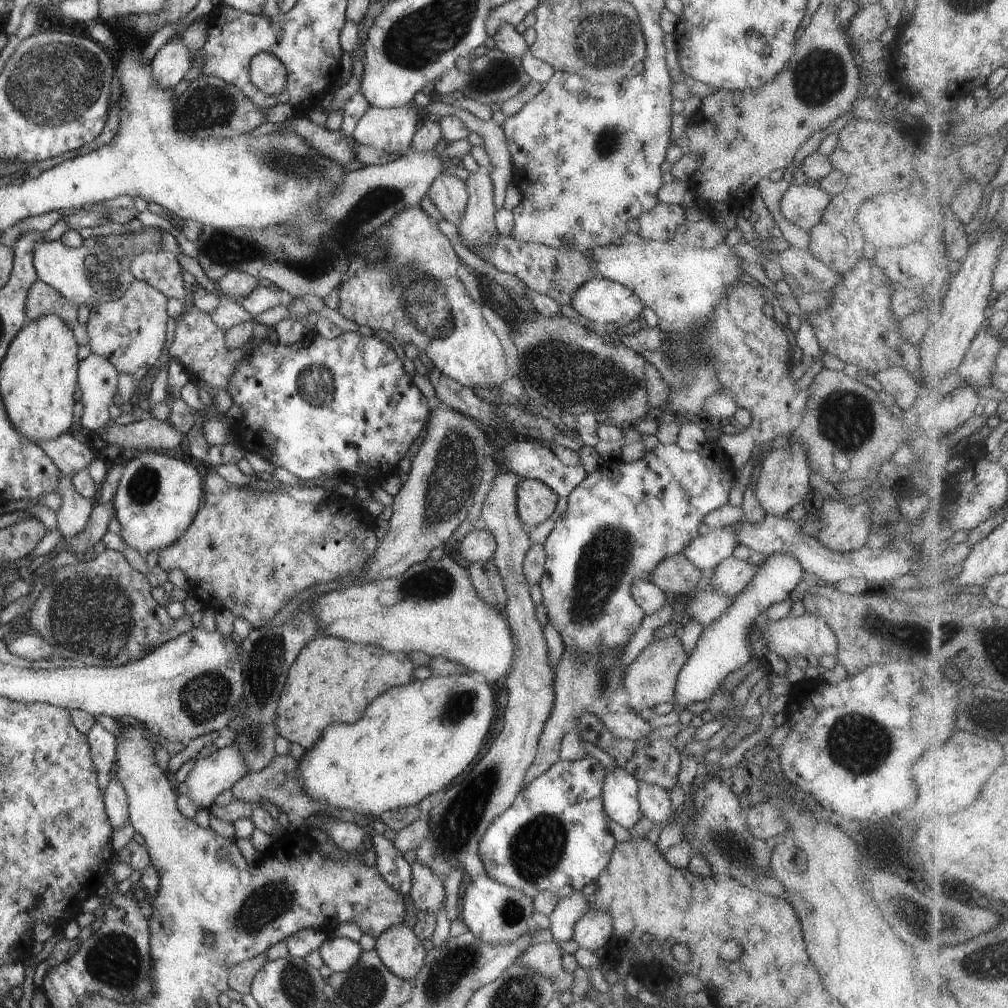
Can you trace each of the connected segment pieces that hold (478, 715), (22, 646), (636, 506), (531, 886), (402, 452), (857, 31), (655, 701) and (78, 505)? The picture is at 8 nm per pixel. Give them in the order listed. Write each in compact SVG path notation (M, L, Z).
M455 673L449 676L433 676L426 680L413 680L409 684L390 688L375 700L372 700L364 712L364 716L353 724L336 724L326 728L318 743L299 762L300 783L305 792L315 800L328 804L338 809L349 809L353 812L373 815L379 817L383 812L418 805L425 797L444 790L453 779L464 773L469 768L470 763L479 755L482 750L484 738L490 732L492 720L495 715L496 696L494 690L486 680L477 680L472 675Z
M35 632L12 635L5 644L10 654L29 662L56 656L56 650Z
M659 444L656 449L647 452L642 456L641 460L632 463L620 464L616 470L610 470L603 463L596 472L592 472L586 476L583 482L580 482L568 499L568 510L560 516L555 522L555 528L543 546L546 552L545 572L543 573L540 587L544 596L542 600L543 606L546 608L549 622L560 632L566 647L575 647L581 655L587 659L600 655L603 651L610 649L624 648L629 641L630 636L641 626L641 621L645 618L644 610L635 604L632 599L630 588L635 579L646 579L652 575L658 562L665 557L683 553L686 546L699 534L698 530L707 513L718 509L719 507L729 504L730 490L732 490L732 482L735 482L735 474L732 474L731 464L727 464L722 468L722 464L718 464L712 456L698 456L696 452L686 452L677 444Z
M584 756L582 760L570 762L568 760L559 760L553 766L550 766L542 775L534 778L533 782L530 782L523 789L518 792L514 803L486 828L480 843L478 844L478 854L481 857L482 863L484 863L484 869L486 873L497 882L522 890L528 897L536 897L541 891L547 891L554 894L559 900L563 897L572 895L573 893L582 891L583 888L591 881L600 875L600 872L610 863L610 858L617 841L614 838L610 828L608 827L608 818L606 810L603 806L603 785L606 780L607 768L604 767L596 758L592 756Z
M342 332L337 338L324 339L318 334L306 334L304 340L292 345L272 344L266 338L254 351L249 351L240 362L234 375L230 378L228 393L232 396L234 404L244 409L243 420L230 420L233 428L233 435L236 437L236 444L245 450L262 454L266 461L274 467L282 467L303 480L311 480L324 474L358 474L369 483L381 485L389 476L397 472L400 460L406 457L410 446L415 442L422 429L429 422L431 408L428 398L420 392L418 386L414 384L413 378L408 375L403 366L403 362L398 359L394 350L382 342L379 338L364 336L357 332Z
M880 1L860 7L847 28L851 45L856 49L859 44L876 41L889 27L888 16Z
M675 636L654 639L652 644L640 652L640 656L625 670L623 686L626 687L628 700L626 706L636 715L647 714L653 707L661 703L675 702L677 677L685 666L687 655L682 642Z
M61 474L59 488L56 490L62 496L62 507L58 510L58 526L63 536L76 537L84 532L89 522L93 501L80 497L75 492L71 478Z

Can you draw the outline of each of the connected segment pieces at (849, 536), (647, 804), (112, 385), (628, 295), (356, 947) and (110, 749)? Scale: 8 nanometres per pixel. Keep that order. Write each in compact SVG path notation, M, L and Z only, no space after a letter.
M828 498L820 510L821 526L817 540L835 552L853 552L865 547L870 536L870 510L873 505L848 506Z
M640 783L638 799L643 815L656 825L670 821L675 812L671 804L671 797L660 786Z
M90 354L79 365L79 386L84 404L81 426L98 433L111 421L109 407L114 403L118 372L110 362L96 354Z
M596 276L573 293L572 307L595 323L627 326L641 315L645 305L638 294L619 283Z
M345 937L328 938L318 950L323 964L334 973L350 970L363 952L359 942Z
M97 721L92 724L86 736L89 741L93 762L97 767L98 786L102 792L102 800L104 800L107 785L111 780L110 770L112 770L112 764L116 760L117 740Z

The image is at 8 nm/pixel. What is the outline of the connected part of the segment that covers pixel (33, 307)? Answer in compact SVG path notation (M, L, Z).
M38 280L29 289L25 303L25 316L33 322L45 315L58 316L70 330L77 325L78 307L65 300L54 288Z

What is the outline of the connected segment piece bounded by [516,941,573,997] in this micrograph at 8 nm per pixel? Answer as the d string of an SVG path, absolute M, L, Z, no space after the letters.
M542 942L530 946L516 962L549 977L555 984L555 994L572 987L573 978L562 967L563 952L558 943Z

